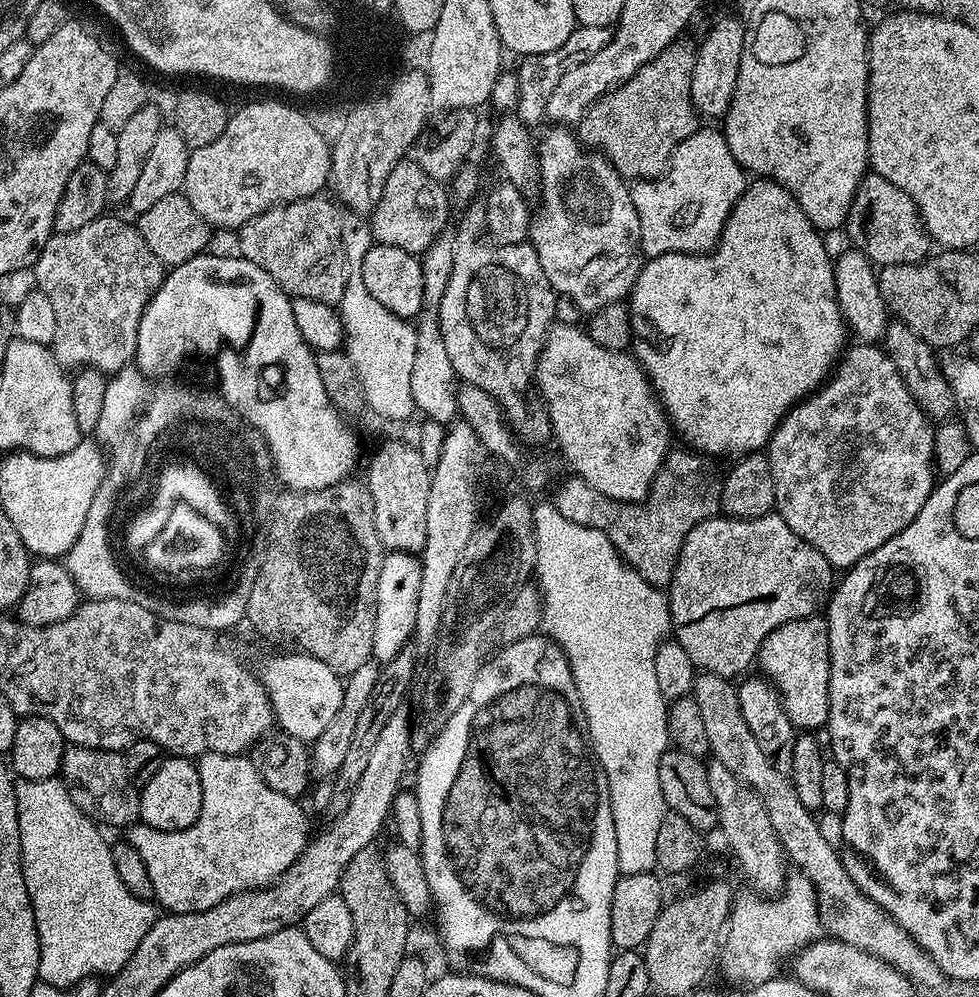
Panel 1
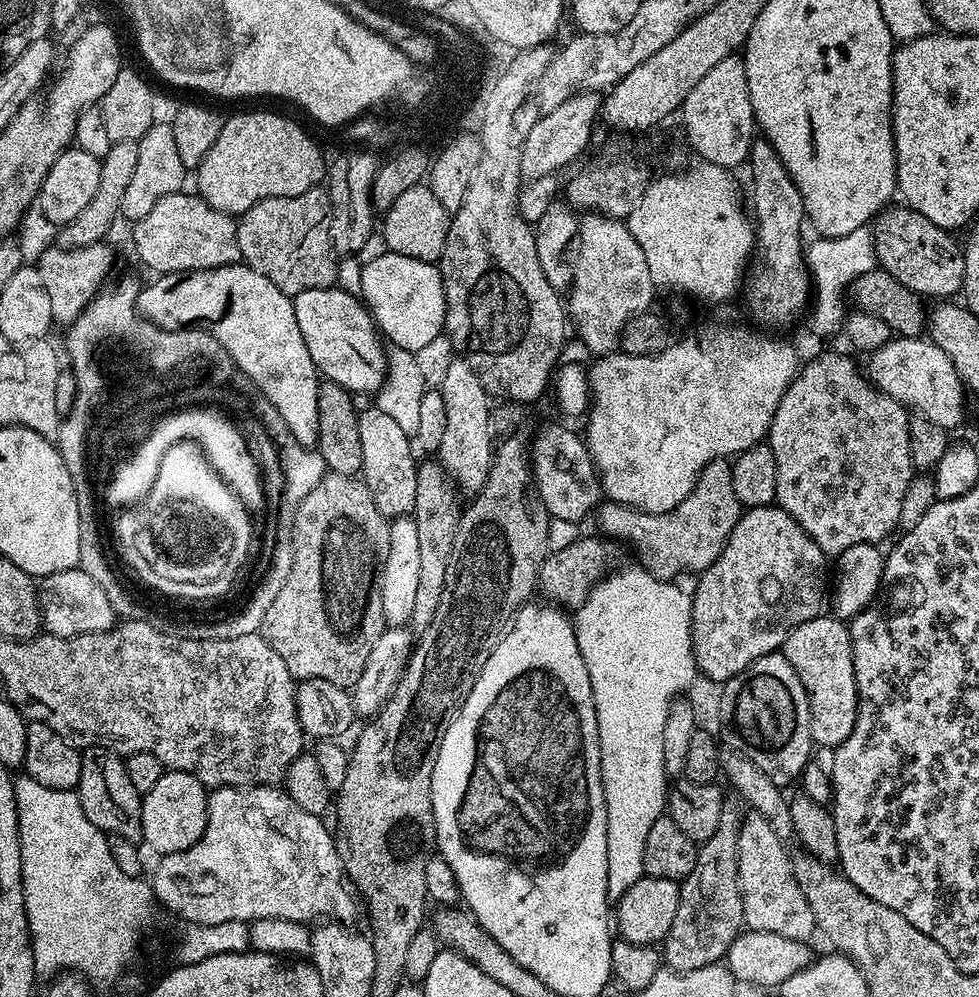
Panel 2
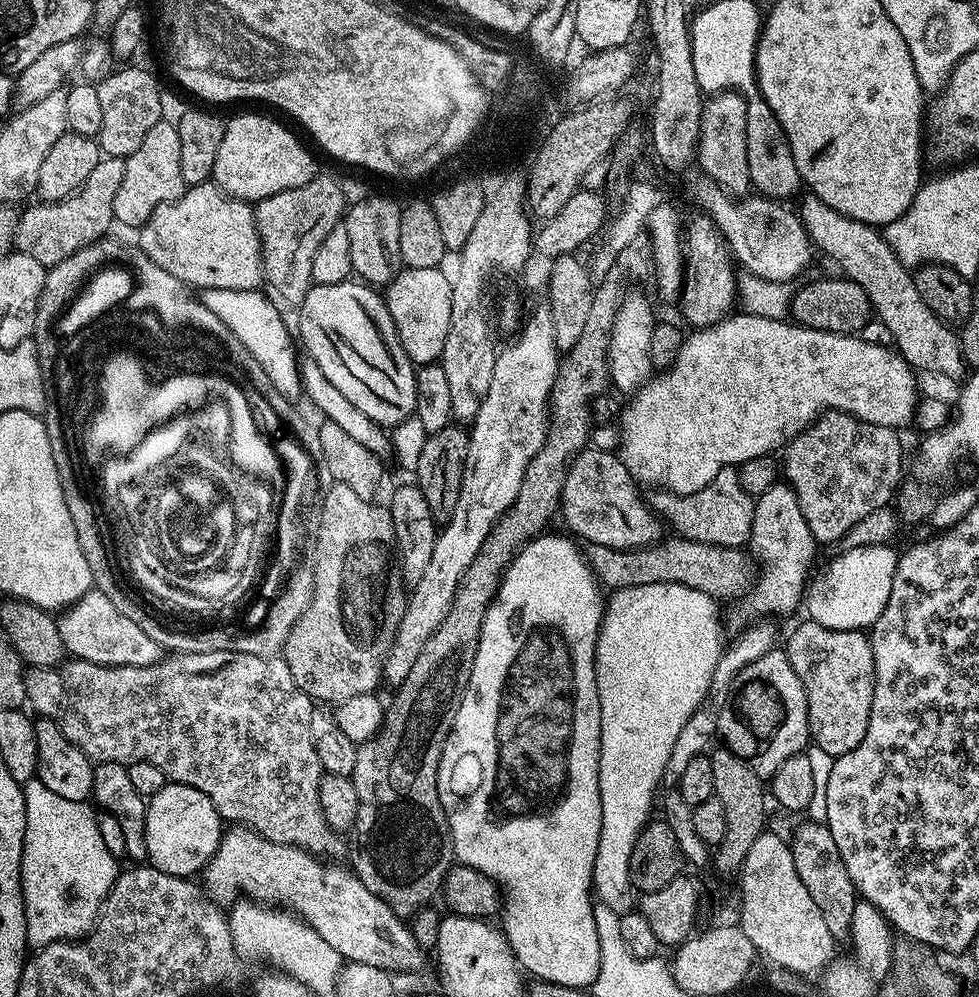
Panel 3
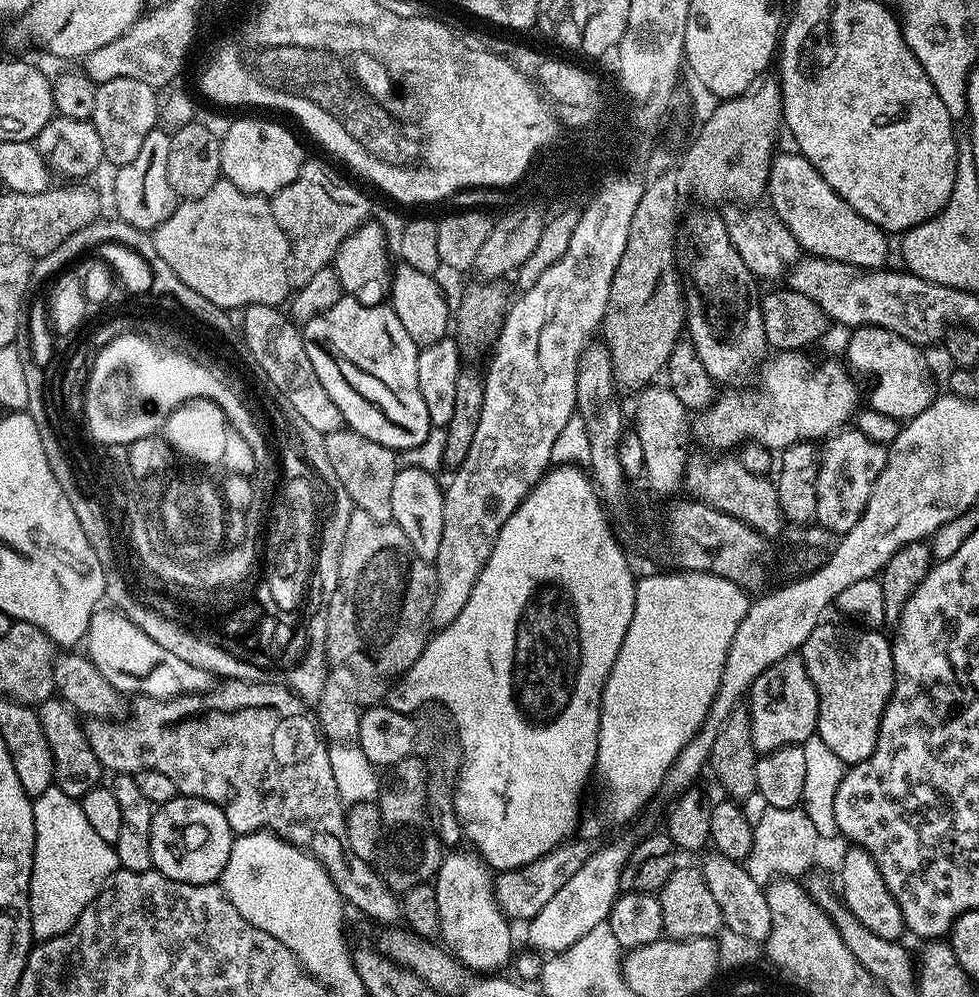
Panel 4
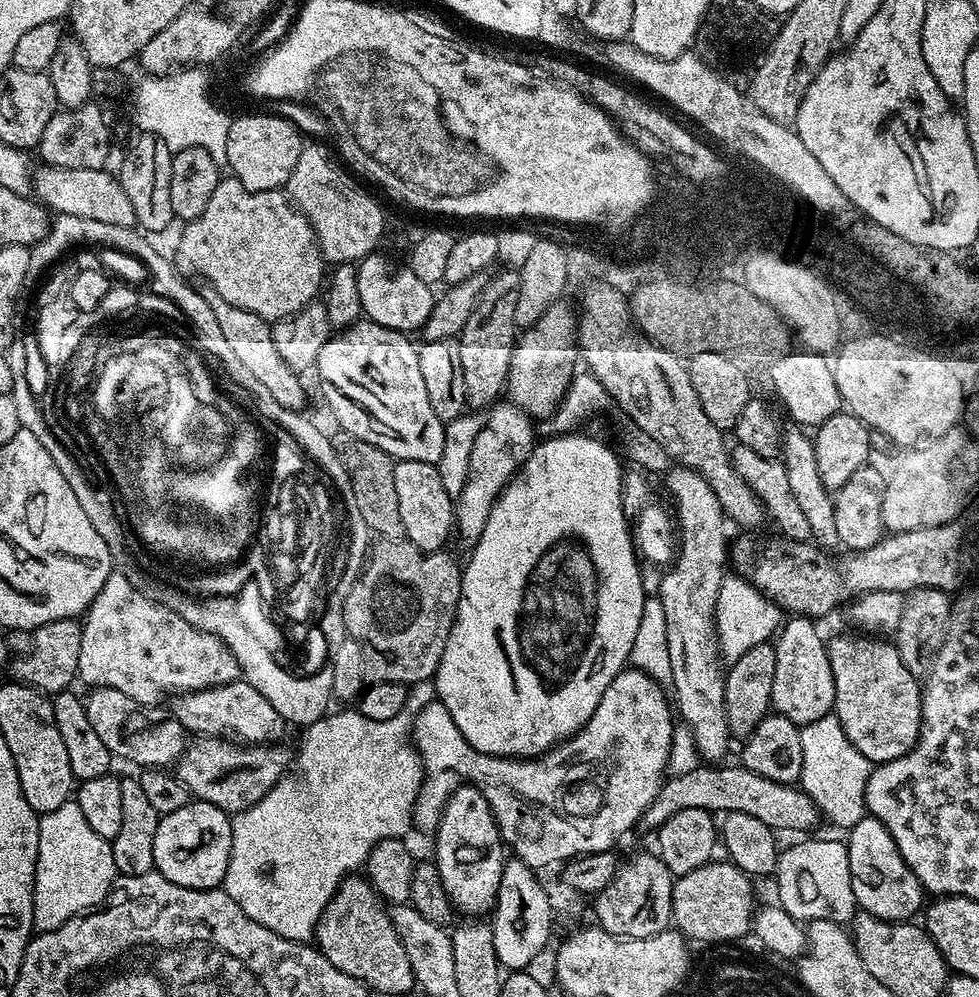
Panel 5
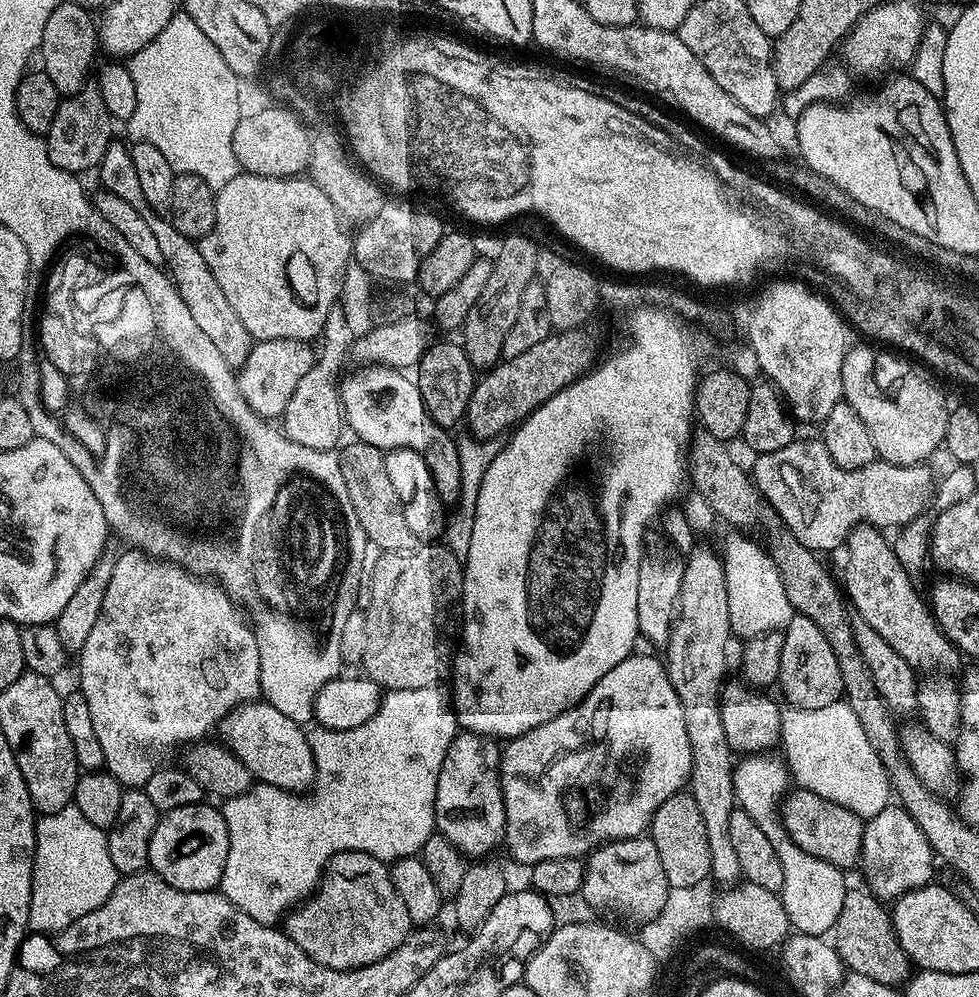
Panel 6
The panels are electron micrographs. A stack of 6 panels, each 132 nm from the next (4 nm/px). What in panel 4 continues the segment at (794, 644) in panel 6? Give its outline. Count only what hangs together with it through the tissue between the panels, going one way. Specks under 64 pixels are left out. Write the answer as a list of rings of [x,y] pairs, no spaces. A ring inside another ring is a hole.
[[[799,654],[774,662],[748,689],[746,707],[750,734],[757,753],[773,752],[782,746],[803,745],[814,735],[818,722],[818,694]]]

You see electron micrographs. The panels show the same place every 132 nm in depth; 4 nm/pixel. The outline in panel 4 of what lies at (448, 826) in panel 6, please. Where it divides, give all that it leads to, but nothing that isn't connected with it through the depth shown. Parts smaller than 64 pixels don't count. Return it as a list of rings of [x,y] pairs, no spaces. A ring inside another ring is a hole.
[[[449,851],[434,877],[438,894],[440,940],[443,947],[473,973],[496,974],[508,959],[513,959],[513,925],[501,912],[492,892],[493,873],[475,851],[467,851]]]

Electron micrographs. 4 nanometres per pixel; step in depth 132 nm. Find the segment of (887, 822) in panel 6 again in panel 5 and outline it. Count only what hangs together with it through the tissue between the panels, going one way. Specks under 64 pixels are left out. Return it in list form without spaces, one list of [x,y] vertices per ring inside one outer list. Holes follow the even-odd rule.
[[[865,814],[855,826],[847,829],[846,836],[850,858],[850,886],[854,886],[857,909],[868,912],[887,924],[911,921],[915,917],[912,915],[925,907],[926,894],[898,854],[890,832],[874,817]]]

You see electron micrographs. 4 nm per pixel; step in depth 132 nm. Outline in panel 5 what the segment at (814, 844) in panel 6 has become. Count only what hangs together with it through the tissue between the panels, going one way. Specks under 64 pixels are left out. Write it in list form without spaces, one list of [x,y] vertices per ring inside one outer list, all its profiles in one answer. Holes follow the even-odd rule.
[[[701,766],[689,772],[669,775],[654,802],[650,802],[650,806],[646,806],[646,810],[641,814],[639,827],[645,828],[649,834],[655,833],[666,821],[674,818],[678,810],[706,810],[713,814],[751,814],[753,818],[766,822],[766,826],[781,833],[784,831],[808,834],[816,823],[821,823],[820,811],[804,793],[803,788],[770,782],[768,778],[762,778],[762,774],[754,774],[754,770],[746,770],[743,766],[720,767],[724,766]]]

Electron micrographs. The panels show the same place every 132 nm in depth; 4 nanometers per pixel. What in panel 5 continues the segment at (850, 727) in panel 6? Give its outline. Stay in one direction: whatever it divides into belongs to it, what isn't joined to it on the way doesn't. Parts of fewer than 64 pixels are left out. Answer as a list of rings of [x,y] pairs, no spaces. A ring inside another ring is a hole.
[[[834,714],[818,718],[818,722],[810,722],[800,728],[802,740],[802,774],[799,787],[814,802],[816,809],[820,811],[825,821],[829,820],[836,828],[847,830],[855,826],[865,816],[864,795],[866,794],[866,782],[870,778],[874,765],[870,763],[846,738],[840,723]]]

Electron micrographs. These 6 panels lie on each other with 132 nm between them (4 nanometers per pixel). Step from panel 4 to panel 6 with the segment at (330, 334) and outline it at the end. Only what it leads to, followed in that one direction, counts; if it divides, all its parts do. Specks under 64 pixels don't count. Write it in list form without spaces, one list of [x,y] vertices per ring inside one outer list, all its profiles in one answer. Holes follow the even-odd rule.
[[[382,364],[360,366],[355,370],[357,372],[353,376],[345,375],[339,385],[347,427],[351,431],[353,428],[360,435],[357,437],[370,446],[385,450],[409,448],[422,454],[422,458],[426,458],[426,466],[430,466],[440,501],[446,506],[455,505],[463,486],[457,441],[448,437],[451,436],[449,429],[438,427],[430,418],[415,379],[407,371],[385,368]]]

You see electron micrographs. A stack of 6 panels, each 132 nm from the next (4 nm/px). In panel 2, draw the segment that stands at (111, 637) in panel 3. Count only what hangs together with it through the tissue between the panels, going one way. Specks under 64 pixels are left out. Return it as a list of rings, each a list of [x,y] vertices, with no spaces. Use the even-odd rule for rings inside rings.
[[[79,566],[70,570],[60,570],[58,574],[50,574],[39,581],[36,597],[40,603],[40,623],[43,631],[49,636],[81,636],[110,630],[117,623],[118,617],[110,606],[110,598],[106,598],[106,590],[90,578]]]

